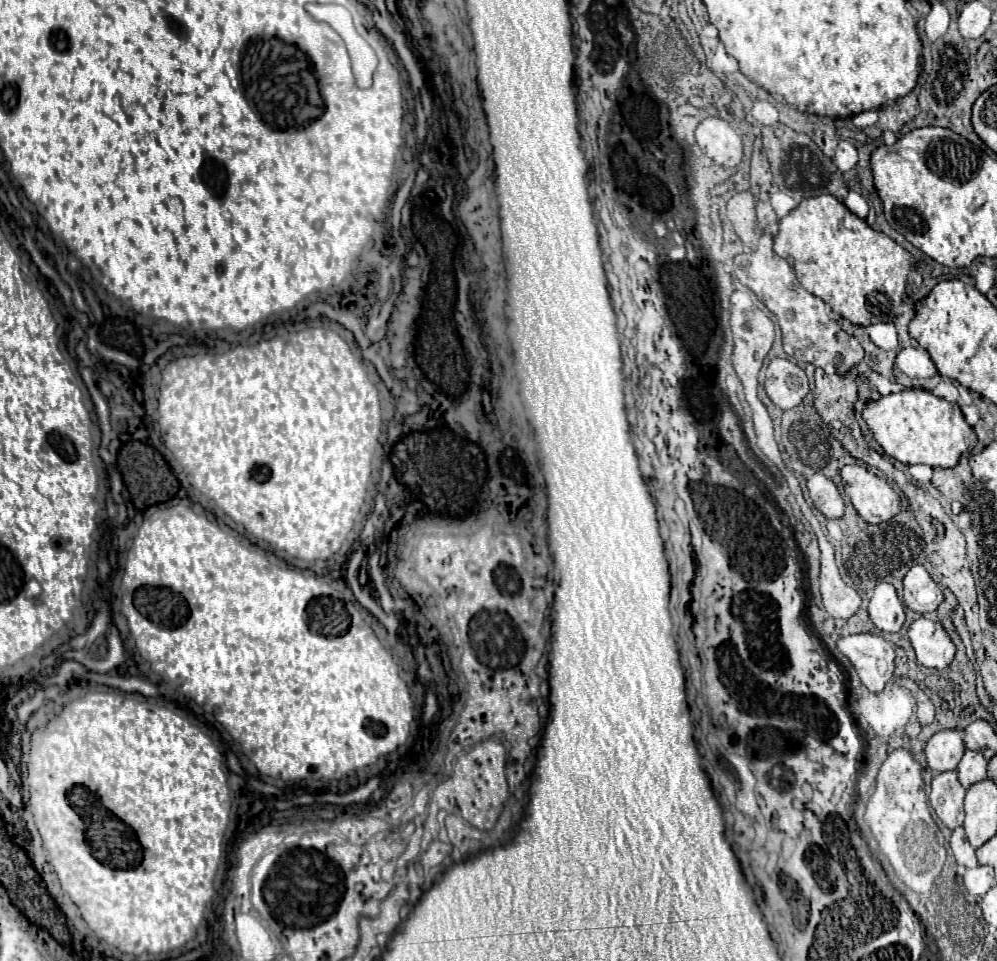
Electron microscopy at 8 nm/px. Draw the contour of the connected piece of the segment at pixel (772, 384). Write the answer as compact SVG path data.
M773 358L765 372L765 392L775 406L791 410L809 394L809 378L795 362Z

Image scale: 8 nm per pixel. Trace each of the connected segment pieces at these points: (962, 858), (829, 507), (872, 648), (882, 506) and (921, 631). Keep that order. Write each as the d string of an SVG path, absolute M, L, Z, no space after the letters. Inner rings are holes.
M959 826L959 828L953 830L951 850L953 850L953 854L955 854L955 860L957 860L961 866L967 866L967 868L975 868L975 866L977 866L975 848L969 844L963 826Z
M813 474L807 480L809 496L813 500L813 506L827 518L841 518L845 514L845 504L843 498L837 490L837 486L825 478L823 474Z
M853 634L853 636L841 638L837 642L837 648L841 650L841 654L845 654L851 660L851 664L859 672L861 682L871 692L881 692L885 688L885 684L891 680L891 676L895 672L895 648L885 638L881 638L877 634Z
M857 464L845 466L841 470L841 480L847 496L865 522L881 524L901 512L899 494L887 484L887 480L867 468Z
M919 618L913 622L909 628L909 640L917 654L917 662L925 668L943 670L955 660L955 644L945 628L931 618Z

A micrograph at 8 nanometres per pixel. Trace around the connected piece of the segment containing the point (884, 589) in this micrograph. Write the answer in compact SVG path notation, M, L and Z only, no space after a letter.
M877 584L869 602L869 616L873 624L883 632L899 632L905 622L905 610L897 596L895 586Z

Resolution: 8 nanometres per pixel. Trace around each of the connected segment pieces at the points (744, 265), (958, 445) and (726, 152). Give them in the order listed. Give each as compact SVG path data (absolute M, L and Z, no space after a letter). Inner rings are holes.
M763 236L759 240L759 246L749 256L741 254L735 258L735 274L737 278L749 286L757 298L777 316L781 332L783 332L783 348L785 352L799 360L809 362L817 368L823 368L827 374L839 374L845 376L849 370L853 370L859 362L863 362L863 348L861 344L841 330L841 326L831 318L831 310L827 304L809 294L795 278L793 268L787 264L787 260L781 260L773 252L773 236Z
M907 388L897 394L881 396L867 404L863 418L883 450L909 466L927 464L933 468L953 468L965 452L977 446L977 436L965 422L961 408L923 388Z
M705 118L695 130L695 140L699 148L721 166L733 168L743 158L743 138L735 126L723 118Z

